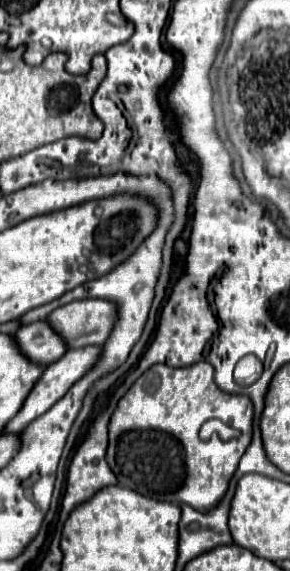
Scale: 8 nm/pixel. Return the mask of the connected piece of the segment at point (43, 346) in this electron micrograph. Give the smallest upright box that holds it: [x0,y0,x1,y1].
[16,320,66,364]

